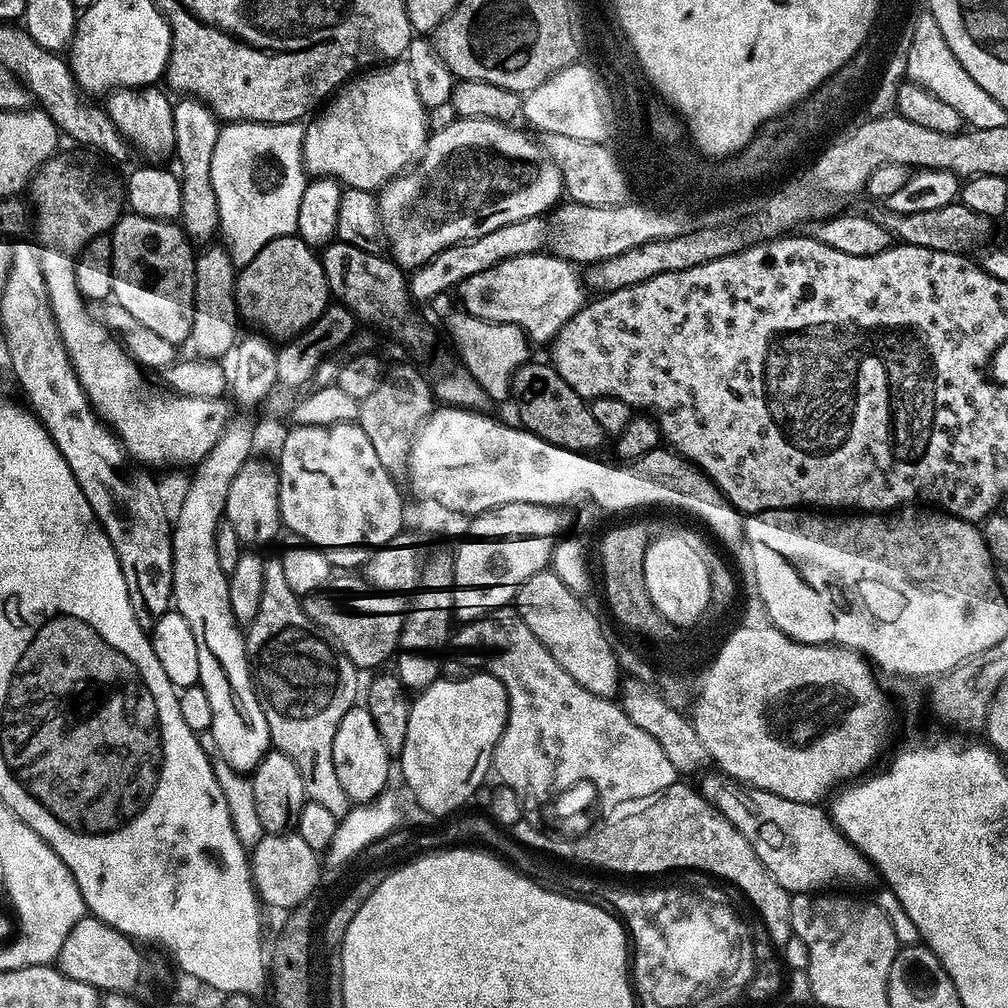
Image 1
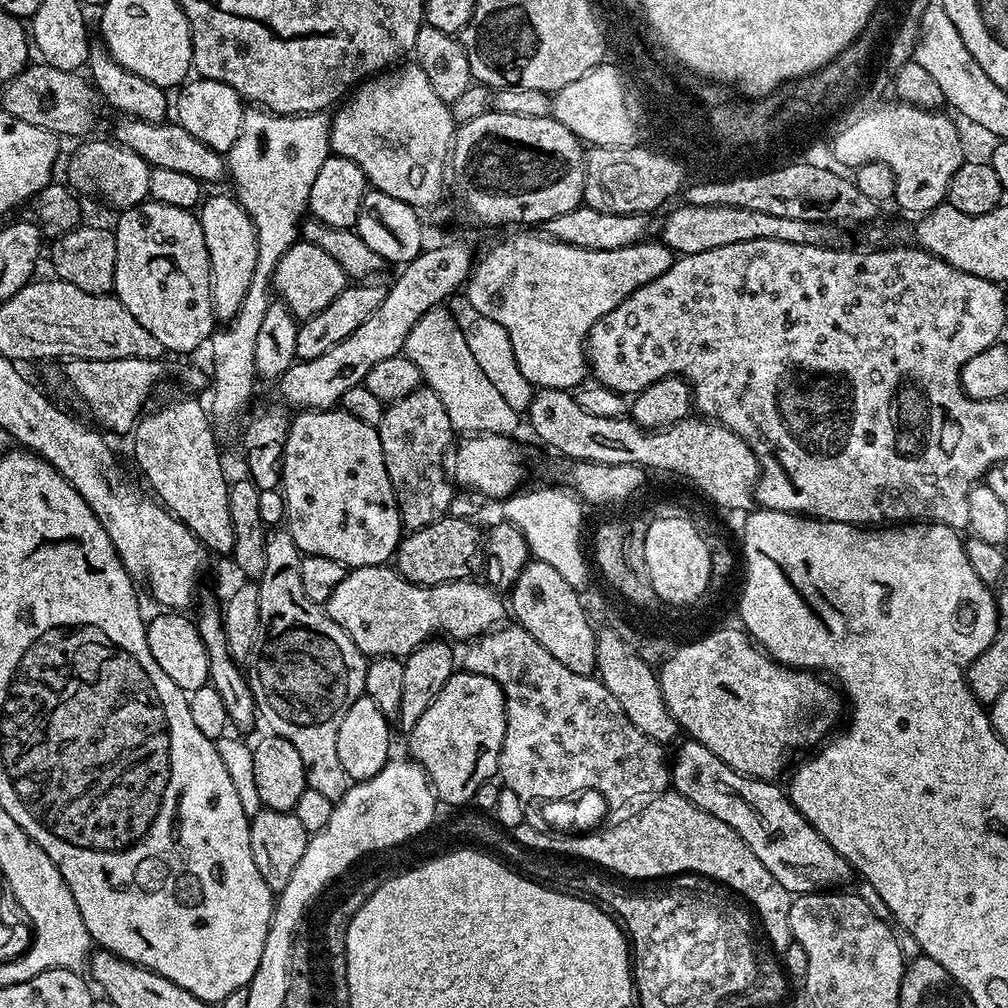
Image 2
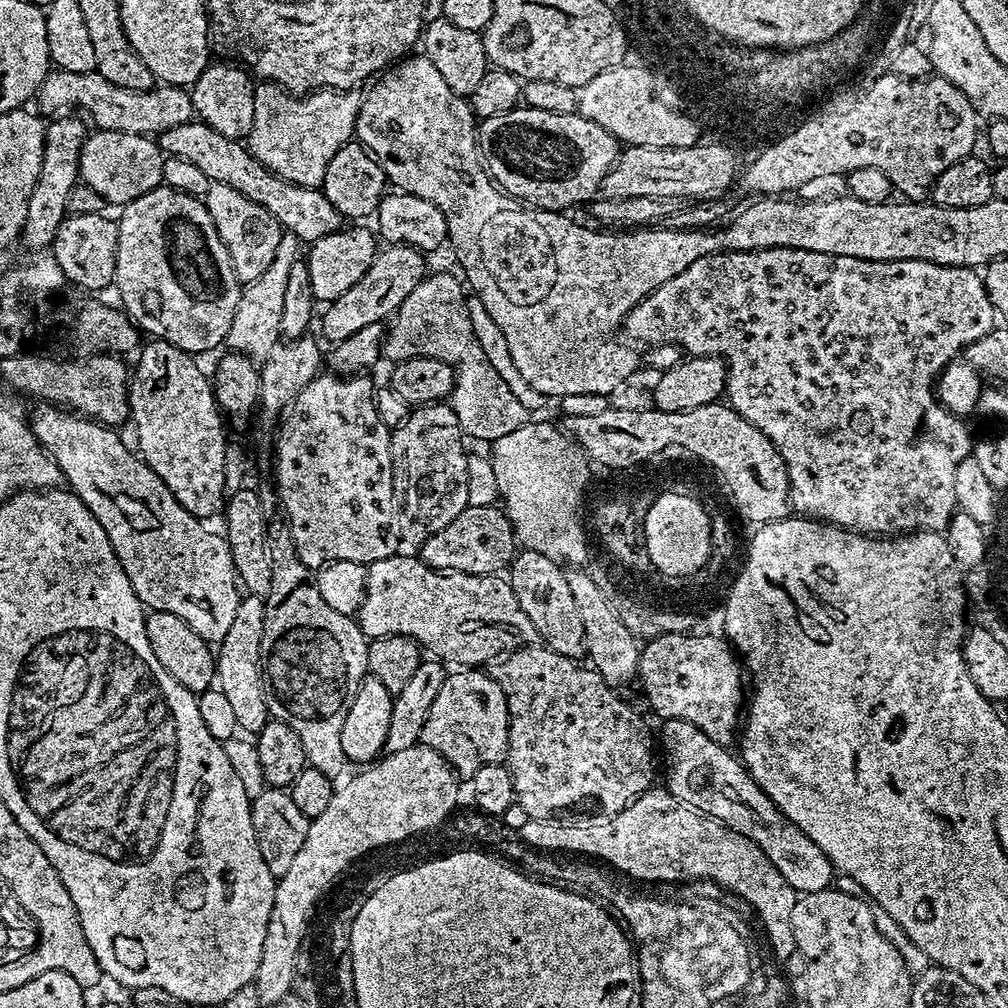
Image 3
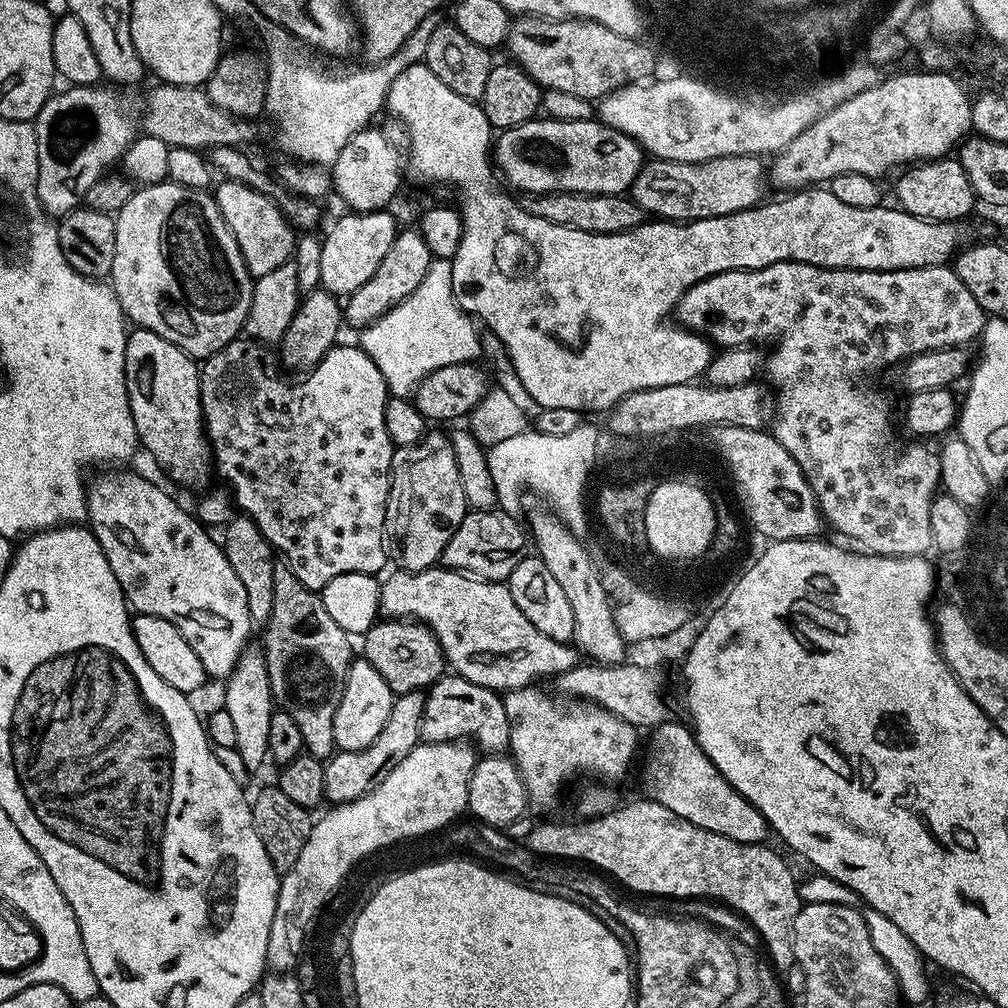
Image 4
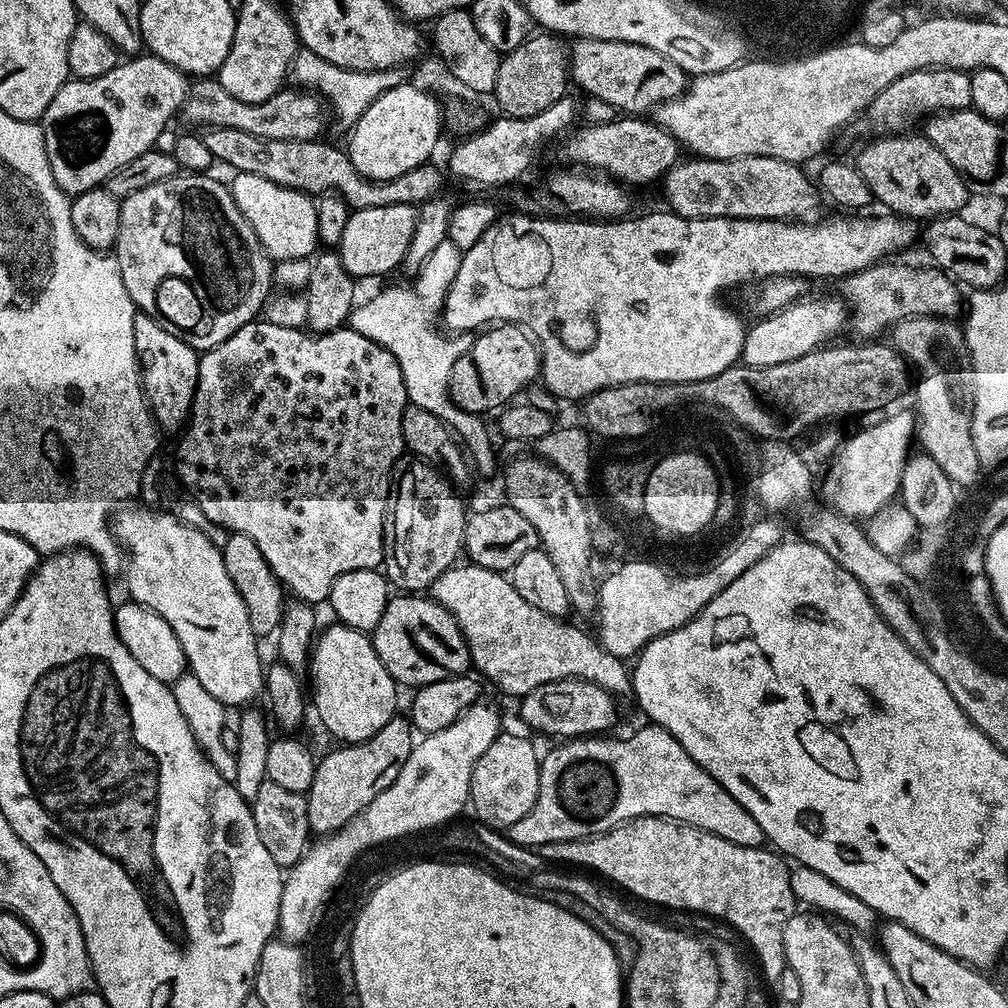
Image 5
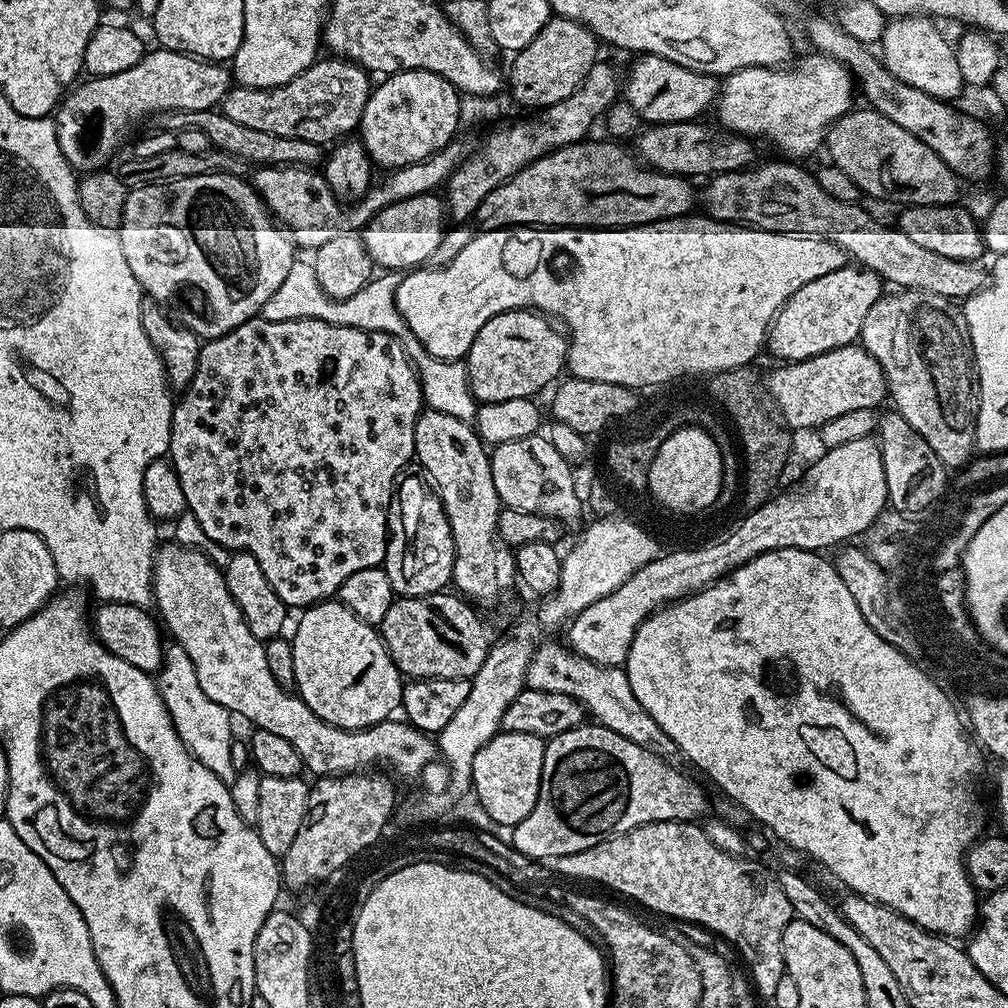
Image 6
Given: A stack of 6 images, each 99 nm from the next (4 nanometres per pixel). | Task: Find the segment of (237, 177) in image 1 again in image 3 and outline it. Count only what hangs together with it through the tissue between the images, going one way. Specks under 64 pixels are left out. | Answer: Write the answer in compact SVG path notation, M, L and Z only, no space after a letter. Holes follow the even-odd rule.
M271 82L257 83L252 93L254 122L246 144L253 158L281 180L320 188L330 158L353 139L361 97L352 90L321 90L297 98ZM282 238L278 242L274 262L270 262L266 274L262 274L262 278L241 291L238 310L234 310L234 322L230 322L230 334L226 341L233 353L253 362L262 362L270 354L270 350L274 350L280 336L282 301L286 282L290 282L290 266L294 266L298 258L296 247L298 244L295 239Z

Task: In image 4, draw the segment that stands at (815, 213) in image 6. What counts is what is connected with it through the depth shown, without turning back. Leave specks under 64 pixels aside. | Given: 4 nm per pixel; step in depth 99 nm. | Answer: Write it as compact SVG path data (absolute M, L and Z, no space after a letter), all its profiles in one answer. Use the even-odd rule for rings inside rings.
M723 156L707 160L701 164L687 164L673 160L649 159L644 168L634 178L630 195L637 204L640 204L645 213L653 217L663 218L669 222L687 222L690 220L705 220L715 216L734 214L738 210L755 208L765 199L764 180L766 184L766 164L758 156Z

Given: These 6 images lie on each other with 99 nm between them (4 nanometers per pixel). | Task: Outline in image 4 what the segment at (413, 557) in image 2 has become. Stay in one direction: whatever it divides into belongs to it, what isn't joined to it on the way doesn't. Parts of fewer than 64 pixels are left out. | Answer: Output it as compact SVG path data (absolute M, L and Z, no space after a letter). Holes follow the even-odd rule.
M495 508L470 510L462 518L462 526L454 530L454 538L446 542L442 557L443 567L467 572L482 580L507 581L508 576L522 562L530 548L530 536L525 525L514 518L511 511Z

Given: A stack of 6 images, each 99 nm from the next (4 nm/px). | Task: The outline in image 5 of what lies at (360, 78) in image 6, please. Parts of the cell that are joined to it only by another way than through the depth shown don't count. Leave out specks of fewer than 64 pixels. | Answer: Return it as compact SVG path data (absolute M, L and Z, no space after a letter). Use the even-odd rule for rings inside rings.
M200 78L195 81L191 85L190 91L188 93L187 100L184 101L184 107L182 109L182 116L185 116L186 119L189 120L192 124L197 124L200 127L200 130L207 130L210 128L225 128L226 130L242 130L245 134L256 134L258 138L266 138L269 140L270 138L286 138L287 140L314 140L317 139L321 135L320 132L324 128L324 108L326 112L326 104L323 99L317 93L310 92L307 90L297 90L295 87L288 86L283 90L274 93L270 98L266 98L266 102L241 102L238 98L234 98L234 94L230 94L226 91L226 86L222 86L220 84L219 79L216 78Z

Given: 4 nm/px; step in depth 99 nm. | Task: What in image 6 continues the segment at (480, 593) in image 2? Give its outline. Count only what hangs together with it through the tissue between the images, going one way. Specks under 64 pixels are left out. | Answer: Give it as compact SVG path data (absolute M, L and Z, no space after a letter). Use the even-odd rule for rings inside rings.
M564 642L548 643L541 643L530 658L527 687L546 690L550 694L566 694L577 700L595 723L606 726L606 730L614 730L614 734L622 734L622 738L638 742L638 746L649 748L669 762L677 759L676 744L670 734L666 734L666 730L662 730L662 726L658 726L658 722L654 722L654 718L646 714L646 706L642 706L638 698L634 698L630 678L623 667L611 668L605 664L590 662L590 658L582 658Z

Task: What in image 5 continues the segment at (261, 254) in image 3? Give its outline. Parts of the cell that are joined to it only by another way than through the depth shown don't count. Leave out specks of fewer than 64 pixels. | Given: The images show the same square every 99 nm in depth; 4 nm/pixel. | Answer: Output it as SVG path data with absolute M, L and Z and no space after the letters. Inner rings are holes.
M237 172L231 178L232 197L234 202L238 202L238 210L242 210L258 242L273 261L306 260L317 251L320 235L316 200L313 197L306 192L278 186L267 178L258 178L258 174Z

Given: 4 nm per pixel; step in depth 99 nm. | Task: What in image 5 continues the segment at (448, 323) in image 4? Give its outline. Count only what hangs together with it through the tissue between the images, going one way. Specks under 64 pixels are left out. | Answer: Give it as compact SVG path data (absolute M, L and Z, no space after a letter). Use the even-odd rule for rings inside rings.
M452 240L438 242L434 254L430 254L419 272L411 277L412 284L396 284L393 288L382 289L369 300L361 299L348 316L347 327L394 354L402 370L402 378L406 378L408 403L414 406L420 406L420 402L426 406L426 388L418 388L418 380L450 382L454 362L458 362L458 358L462 358L462 354L472 347L471 335L445 334L440 325L444 299L458 274L458 266L462 266L463 257L464 252L454 246Z

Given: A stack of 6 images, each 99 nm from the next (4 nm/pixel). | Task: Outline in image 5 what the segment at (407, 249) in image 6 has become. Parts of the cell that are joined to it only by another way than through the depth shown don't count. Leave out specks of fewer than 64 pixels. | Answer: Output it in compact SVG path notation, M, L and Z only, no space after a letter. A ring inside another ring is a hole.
M374 206L374 210L355 210L349 215L346 230L338 245L340 261L354 278L384 276L399 269L406 250L416 236L418 212L413 206Z

